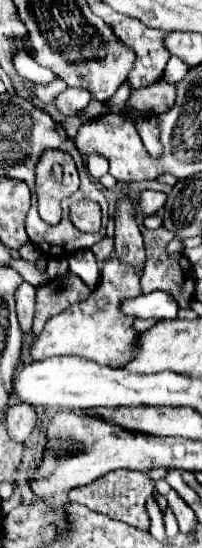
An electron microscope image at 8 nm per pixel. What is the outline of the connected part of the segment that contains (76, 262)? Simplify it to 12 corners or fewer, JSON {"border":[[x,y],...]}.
{"border":[[91,250],[73,252],[69,270],[93,290],[99,266]]}

